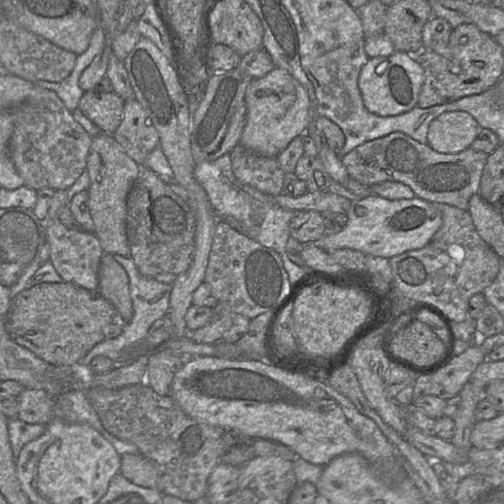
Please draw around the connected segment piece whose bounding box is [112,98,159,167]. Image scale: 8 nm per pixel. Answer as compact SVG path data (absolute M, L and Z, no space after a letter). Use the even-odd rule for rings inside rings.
M135 98L125 100L122 122L112 136L126 154L141 167L144 166L145 159L150 152L159 146L158 132L153 126L146 111Z

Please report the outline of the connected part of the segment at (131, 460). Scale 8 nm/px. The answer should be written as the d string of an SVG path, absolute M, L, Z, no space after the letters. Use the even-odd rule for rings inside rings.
M125 453L120 456L120 461L119 473L130 482L146 488L157 487L157 470L140 453Z

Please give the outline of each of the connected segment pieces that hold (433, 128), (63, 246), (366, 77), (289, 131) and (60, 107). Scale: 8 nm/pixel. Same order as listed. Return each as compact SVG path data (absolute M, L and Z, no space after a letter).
M445 112L430 123L427 144L439 153L459 153L470 147L479 129L480 126L469 113Z
M59 219L47 220L45 231L46 241L49 245L49 260L57 273L67 283L97 292L99 288L99 265L105 252L96 235L82 229L69 229Z
M395 51L388 57L369 58L358 79L365 108L381 117L403 114L417 106L423 83L424 70L415 55L402 51Z
M275 67L263 77L253 79L245 91L244 100L247 114L239 144L257 154L277 157L295 137L305 133L312 124L312 108L307 90L282 68Z
M35 87L32 93L20 104L11 109L14 129L9 140L9 154L14 166L23 178L25 186L38 191L42 188L67 190L86 170L87 157L93 137L78 124L72 113L53 91Z

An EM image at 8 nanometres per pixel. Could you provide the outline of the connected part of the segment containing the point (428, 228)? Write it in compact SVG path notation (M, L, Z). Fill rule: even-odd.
M370 195L352 201L346 216L347 223L339 233L324 234L318 242L311 244L318 244L326 251L349 248L389 260L407 251L423 248L442 224L442 216L436 205L418 197L388 200Z

